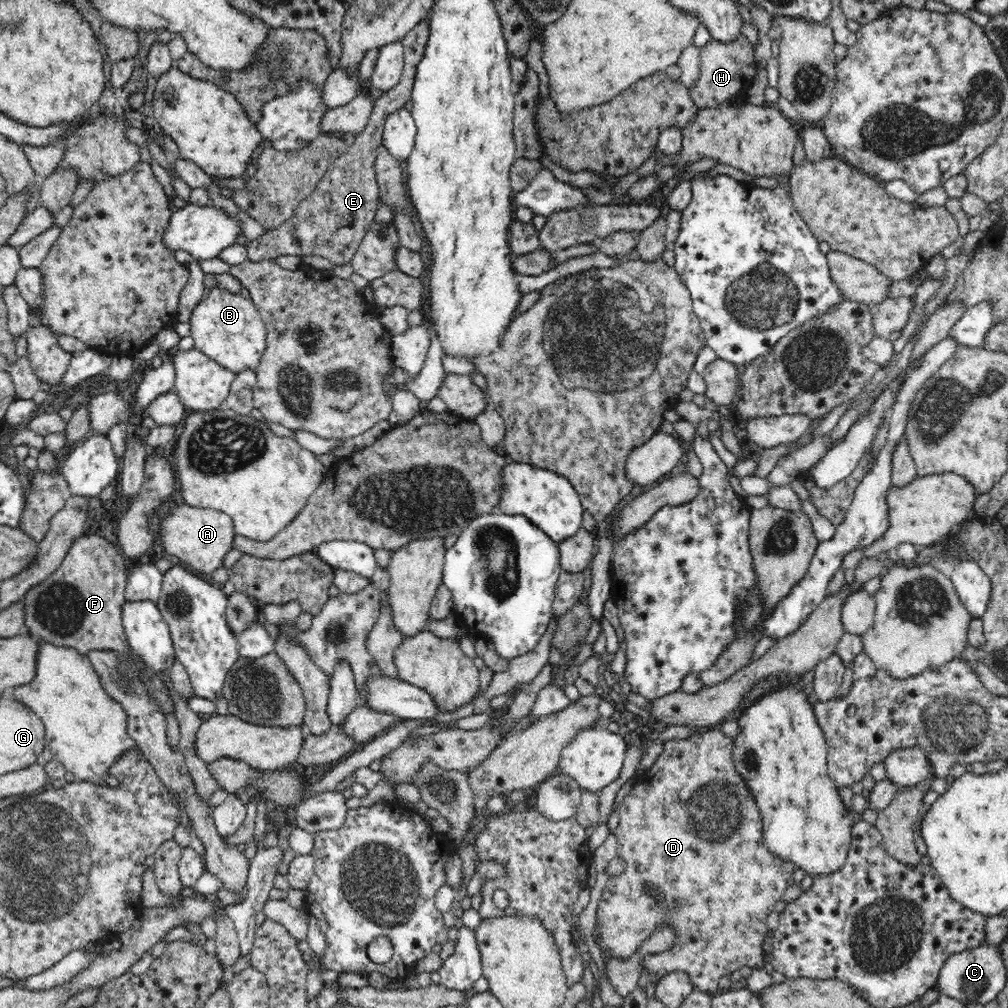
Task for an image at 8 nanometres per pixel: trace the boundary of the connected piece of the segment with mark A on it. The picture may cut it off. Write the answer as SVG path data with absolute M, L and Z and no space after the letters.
M179 502L166 513L158 528L158 540L168 556L179 558L192 569L211 573L222 567L224 556L232 549L235 533L230 516L208 508L194 508Z

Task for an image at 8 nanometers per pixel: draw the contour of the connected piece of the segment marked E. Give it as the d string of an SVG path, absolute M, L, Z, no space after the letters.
M426 21L419 22L415 28L402 38L404 46L404 70L402 78L390 90L377 94L374 112L366 128L355 135L348 150L335 158L312 194L299 202L295 213L278 228L267 232L250 242L246 260L254 263L272 260L277 256L323 256L336 266L350 264L360 248L368 226L374 220L379 206L378 183L374 174L376 148L381 145L383 128L388 116L402 109L411 100L410 90L414 84L414 74L427 46L429 31Z

